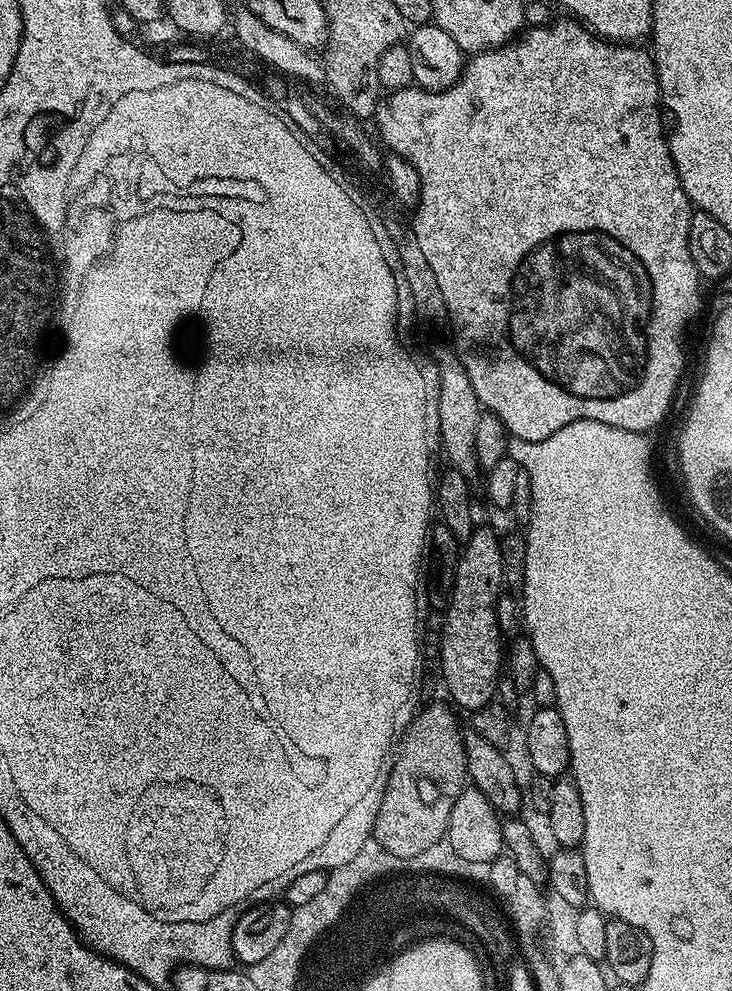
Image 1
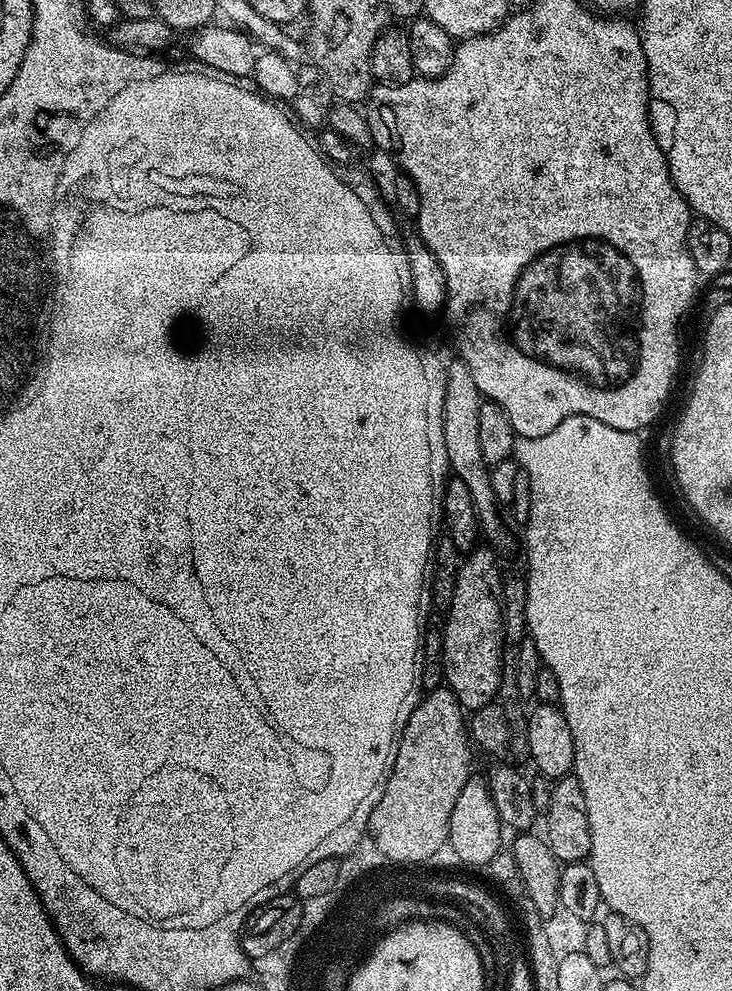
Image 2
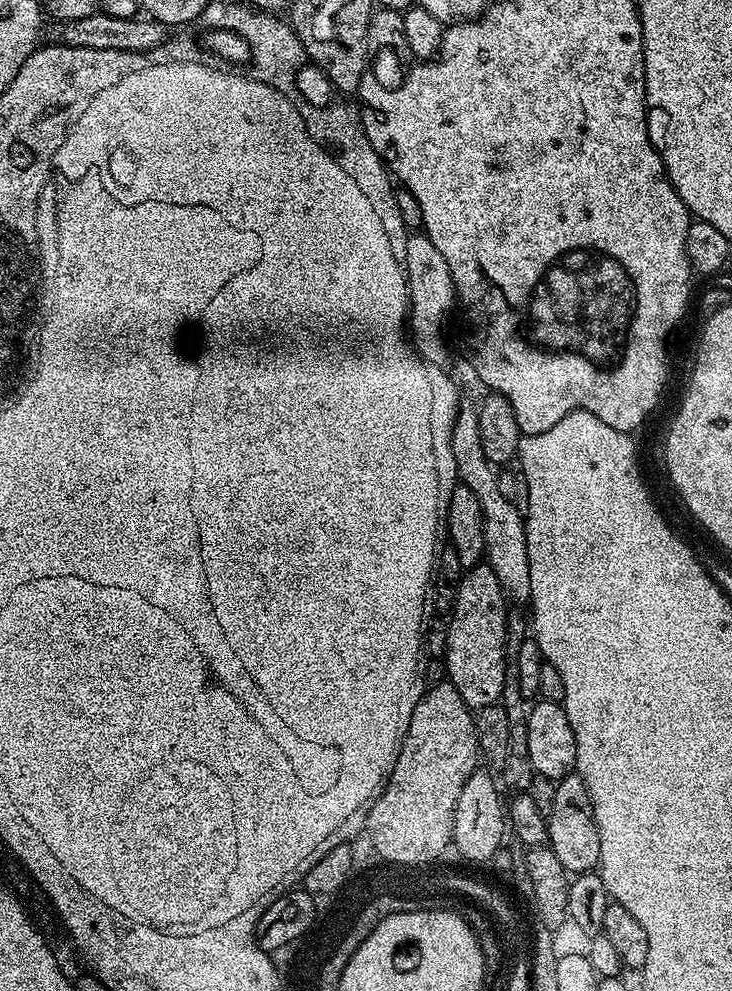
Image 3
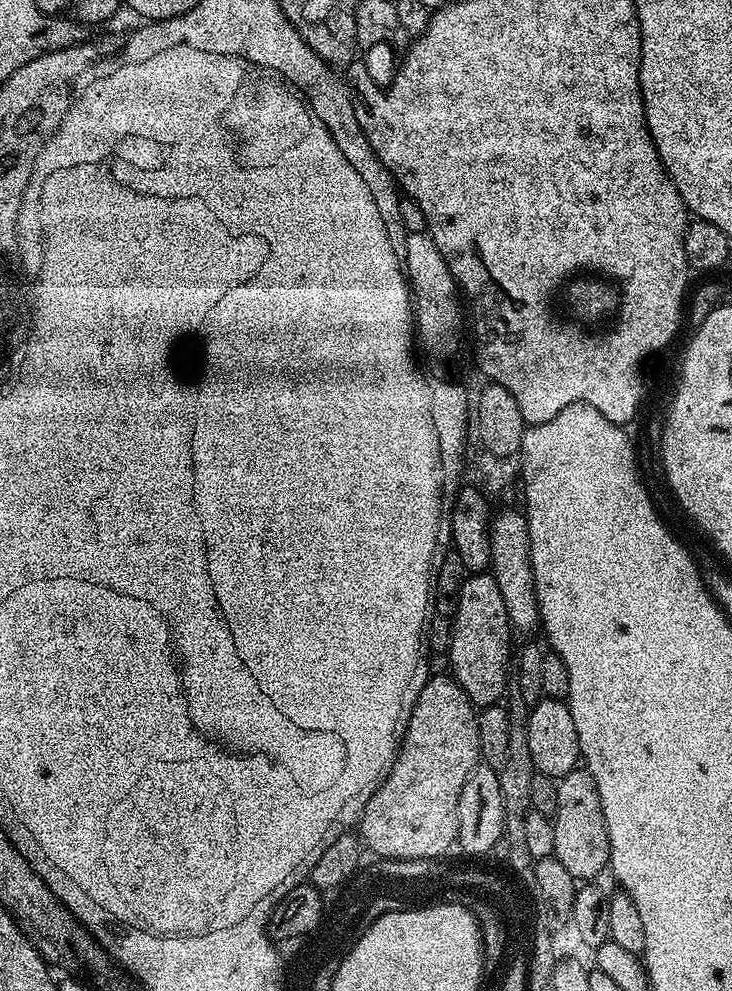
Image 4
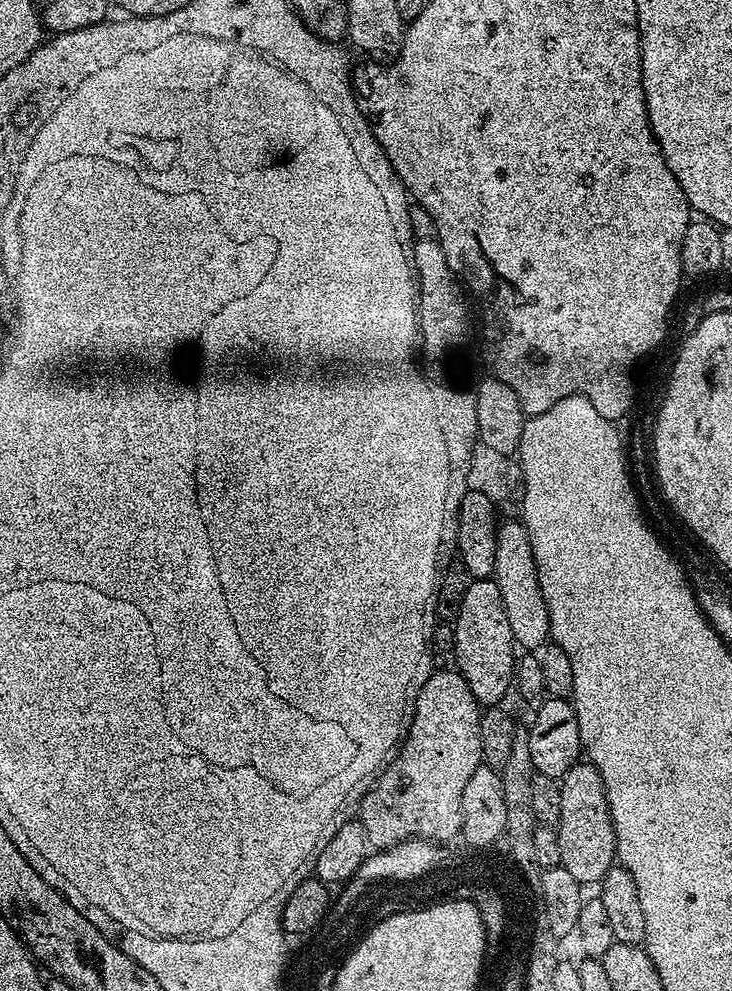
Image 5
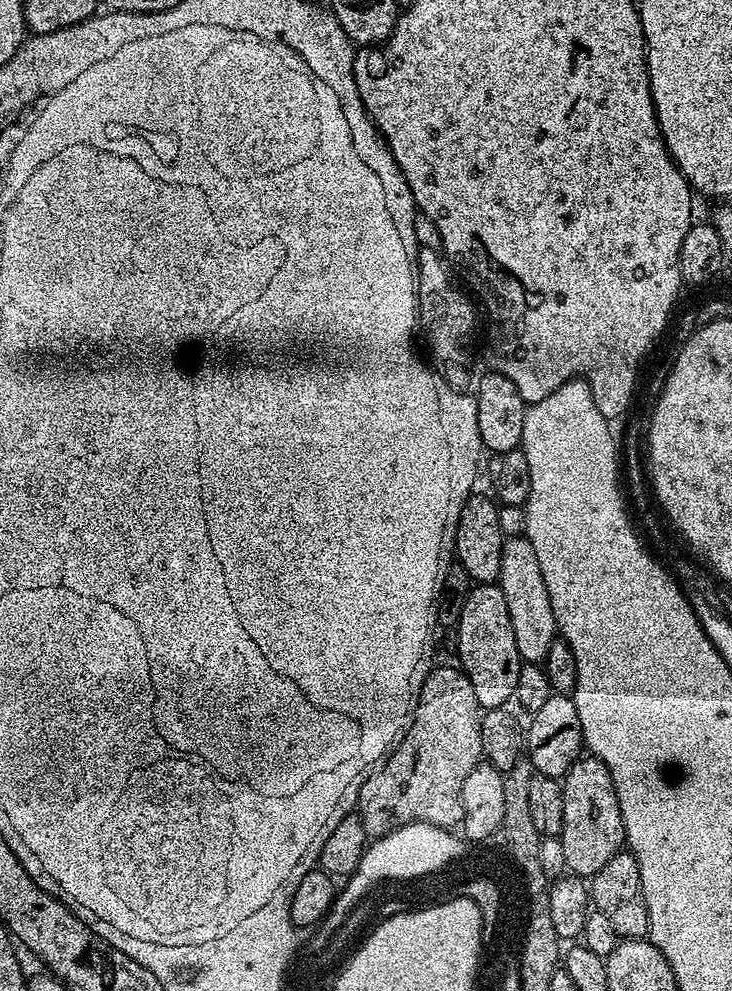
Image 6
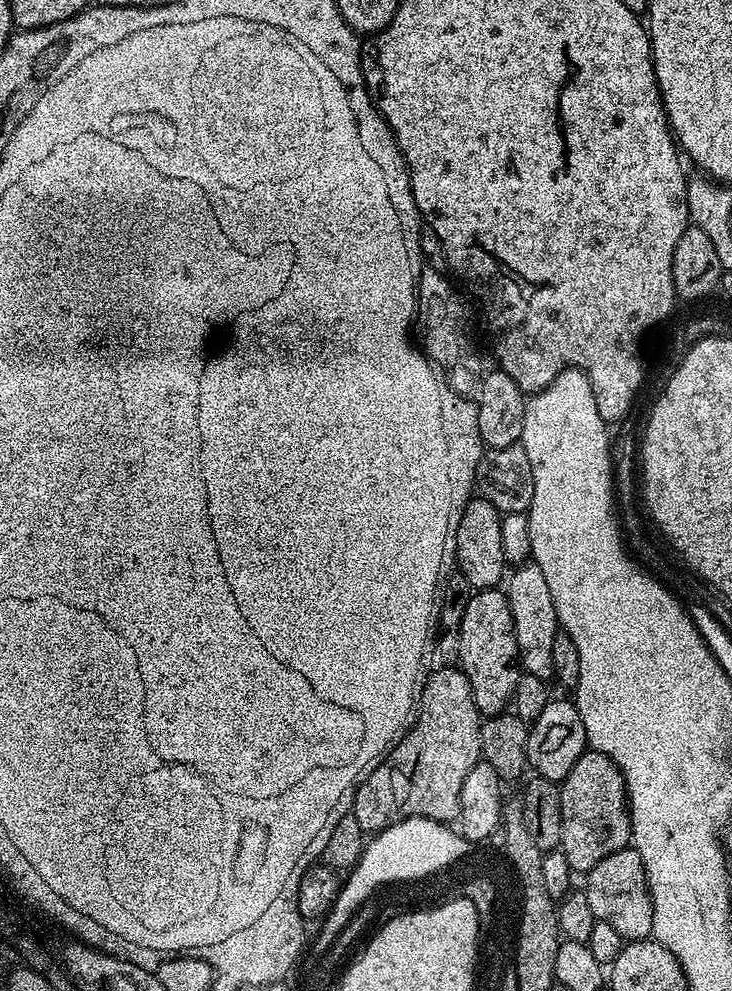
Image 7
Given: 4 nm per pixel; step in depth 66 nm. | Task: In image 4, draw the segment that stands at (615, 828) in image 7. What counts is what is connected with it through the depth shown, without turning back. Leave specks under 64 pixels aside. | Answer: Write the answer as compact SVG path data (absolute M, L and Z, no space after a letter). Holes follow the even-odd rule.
M577 770L559 777L558 806L552 820L554 830L554 850L552 855L578 882L592 882L600 871L609 867L609 842L606 824L602 814L602 802L598 802L598 790L592 776L586 770Z

